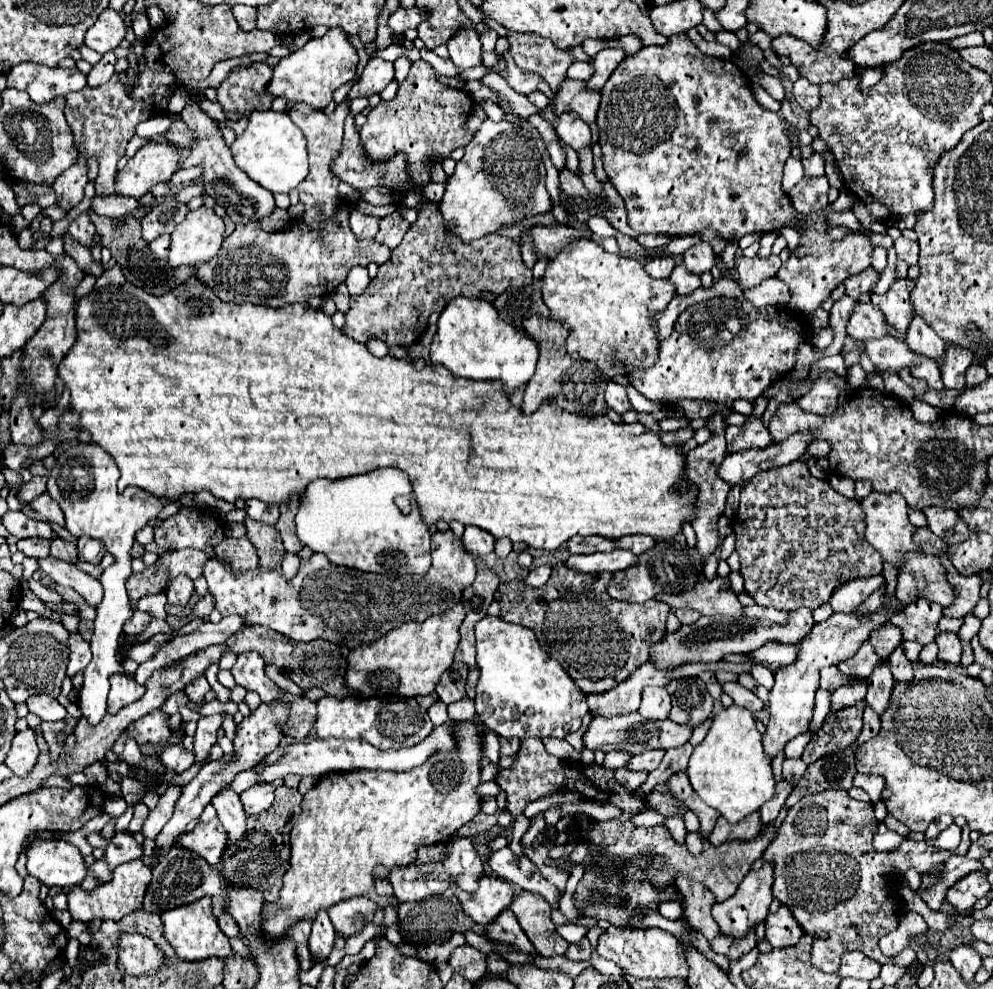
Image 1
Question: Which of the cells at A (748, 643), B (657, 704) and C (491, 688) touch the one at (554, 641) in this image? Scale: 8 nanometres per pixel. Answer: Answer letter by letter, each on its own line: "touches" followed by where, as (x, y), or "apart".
A: touches (654, 642)
B: apart
C: touches (545, 651)

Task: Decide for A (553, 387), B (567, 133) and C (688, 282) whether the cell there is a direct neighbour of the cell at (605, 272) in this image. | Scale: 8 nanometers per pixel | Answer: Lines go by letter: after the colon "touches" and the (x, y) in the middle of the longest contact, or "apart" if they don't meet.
A: touches (567, 333)
B: apart
C: touches (673, 284)

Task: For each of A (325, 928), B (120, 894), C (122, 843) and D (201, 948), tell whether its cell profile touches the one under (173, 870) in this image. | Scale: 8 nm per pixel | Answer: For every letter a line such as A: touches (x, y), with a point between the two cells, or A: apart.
A: apart
B: touches (146, 888)
C: apart
D: touches (186, 904)

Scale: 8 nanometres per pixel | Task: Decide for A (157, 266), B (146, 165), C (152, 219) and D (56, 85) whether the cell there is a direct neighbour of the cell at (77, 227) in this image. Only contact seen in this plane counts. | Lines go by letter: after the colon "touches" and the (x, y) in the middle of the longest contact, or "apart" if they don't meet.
A: touches (92, 222)
B: apart
C: apart
D: apart

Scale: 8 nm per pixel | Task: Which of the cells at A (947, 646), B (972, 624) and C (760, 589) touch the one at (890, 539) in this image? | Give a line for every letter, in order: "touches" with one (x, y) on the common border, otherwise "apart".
A: apart
B: apart
C: touches (865, 535)

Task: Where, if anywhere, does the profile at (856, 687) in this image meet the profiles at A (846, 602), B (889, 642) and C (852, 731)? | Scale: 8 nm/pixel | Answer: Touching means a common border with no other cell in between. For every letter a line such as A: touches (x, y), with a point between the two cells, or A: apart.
A: apart
B: apart
C: touches (847, 705)

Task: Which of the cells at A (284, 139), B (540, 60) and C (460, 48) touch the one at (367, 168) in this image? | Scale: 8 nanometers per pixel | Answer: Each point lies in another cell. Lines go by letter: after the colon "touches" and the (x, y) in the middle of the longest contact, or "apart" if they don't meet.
A: apart
B: apart
C: apart

